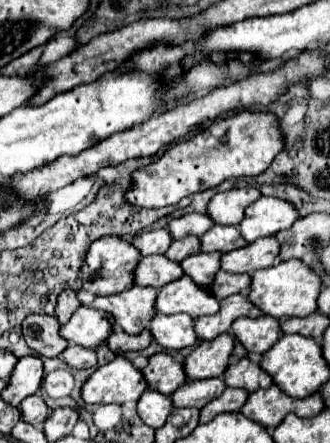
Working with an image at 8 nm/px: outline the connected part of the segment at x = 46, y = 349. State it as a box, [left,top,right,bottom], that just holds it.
[22,315,68,357]

